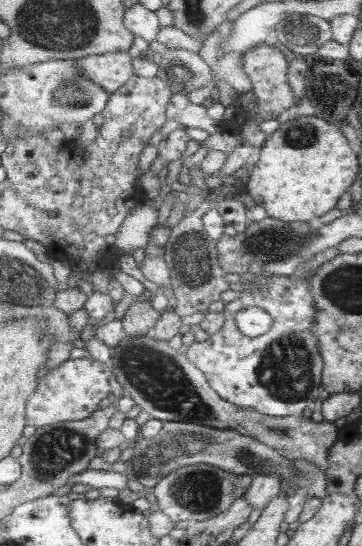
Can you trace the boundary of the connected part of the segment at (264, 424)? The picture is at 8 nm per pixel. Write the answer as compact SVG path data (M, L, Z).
M151 334L125 336L122 342L111 347L113 355L110 365L117 382L122 386L124 393L130 395L151 418L164 422L205 424L220 430L233 428L278 449L278 452L289 456L295 466L307 463L329 468L330 449L337 444L340 434L334 423L326 420L314 422L308 415L284 418L268 416L254 409L230 404L214 390L209 377L186 353L171 348L166 341L154 340Z

